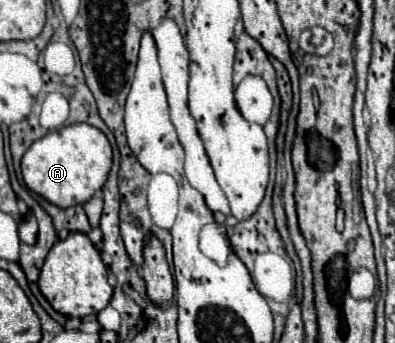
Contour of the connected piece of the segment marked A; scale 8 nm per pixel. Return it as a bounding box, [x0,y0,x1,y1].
[21,123,111,207]

